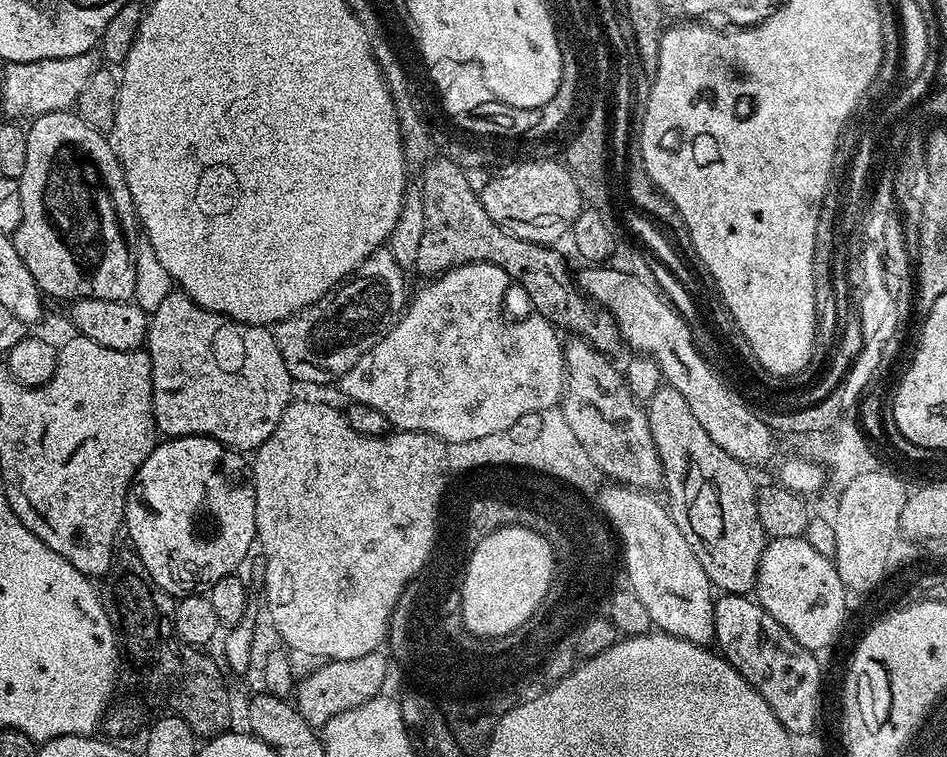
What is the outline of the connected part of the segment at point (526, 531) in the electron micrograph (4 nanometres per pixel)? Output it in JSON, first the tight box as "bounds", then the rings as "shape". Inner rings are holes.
{"bounds":[464,524,553,632],"shape":[[[509,524],[486,534],[480,542],[472,548],[476,556],[472,559],[468,581],[465,585],[464,604],[465,616],[468,624],[478,632],[505,632],[512,625],[519,624],[524,617],[532,614],[533,608],[543,603],[553,587],[552,581],[552,552],[553,545],[542,533],[523,524]]]}

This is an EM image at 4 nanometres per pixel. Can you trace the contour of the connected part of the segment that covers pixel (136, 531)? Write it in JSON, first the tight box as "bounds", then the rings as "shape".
{"bounds":[124,436,256,598],"shape":[[[173,436],[157,443],[154,451],[142,462],[138,474],[132,479],[132,489],[128,492],[128,500],[124,504],[124,524],[128,536],[132,539],[131,547],[140,556],[140,561],[146,566],[150,578],[167,592],[169,596],[176,598],[181,595],[180,580],[184,584],[204,584],[211,586],[218,582],[218,578],[226,578],[237,571],[236,568],[244,559],[249,559],[248,551],[254,548],[256,535],[256,485],[252,483],[252,470],[249,461],[235,448],[228,448],[222,442],[218,442],[209,436]]]}

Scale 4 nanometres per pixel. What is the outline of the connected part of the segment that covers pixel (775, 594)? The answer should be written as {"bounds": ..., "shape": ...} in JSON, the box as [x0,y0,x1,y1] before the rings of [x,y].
{"bounds":[755,536,846,650],"shape":[[[803,536],[769,539],[756,575],[755,599],[804,648],[821,650],[846,624],[846,590],[835,563],[818,554]]]}

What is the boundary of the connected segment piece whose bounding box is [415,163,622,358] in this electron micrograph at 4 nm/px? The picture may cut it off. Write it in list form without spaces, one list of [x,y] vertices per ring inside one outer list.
[[[435,163],[428,168],[425,212],[427,223],[422,230],[422,242],[418,242],[415,266],[415,271],[421,272],[424,278],[438,277],[463,264],[493,264],[506,270],[509,281],[528,295],[529,302],[536,307],[533,309],[539,315],[561,329],[569,328],[572,334],[587,340],[603,356],[615,357],[615,352],[622,348],[616,320],[605,308],[594,306],[593,301],[581,295],[573,269],[568,269],[559,247],[535,244],[505,225],[494,222],[479,199],[472,197],[464,177],[452,164]]]

